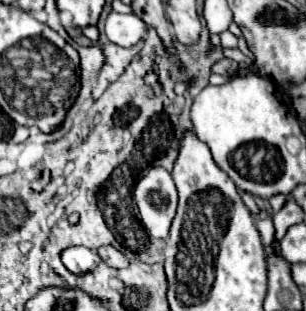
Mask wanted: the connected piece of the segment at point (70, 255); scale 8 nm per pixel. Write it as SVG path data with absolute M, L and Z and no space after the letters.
M83 246L67 248L61 254L61 260L63 260L65 268L75 276L85 276L85 274L93 272L97 268L97 264L99 264L99 256L93 250L83 248Z

